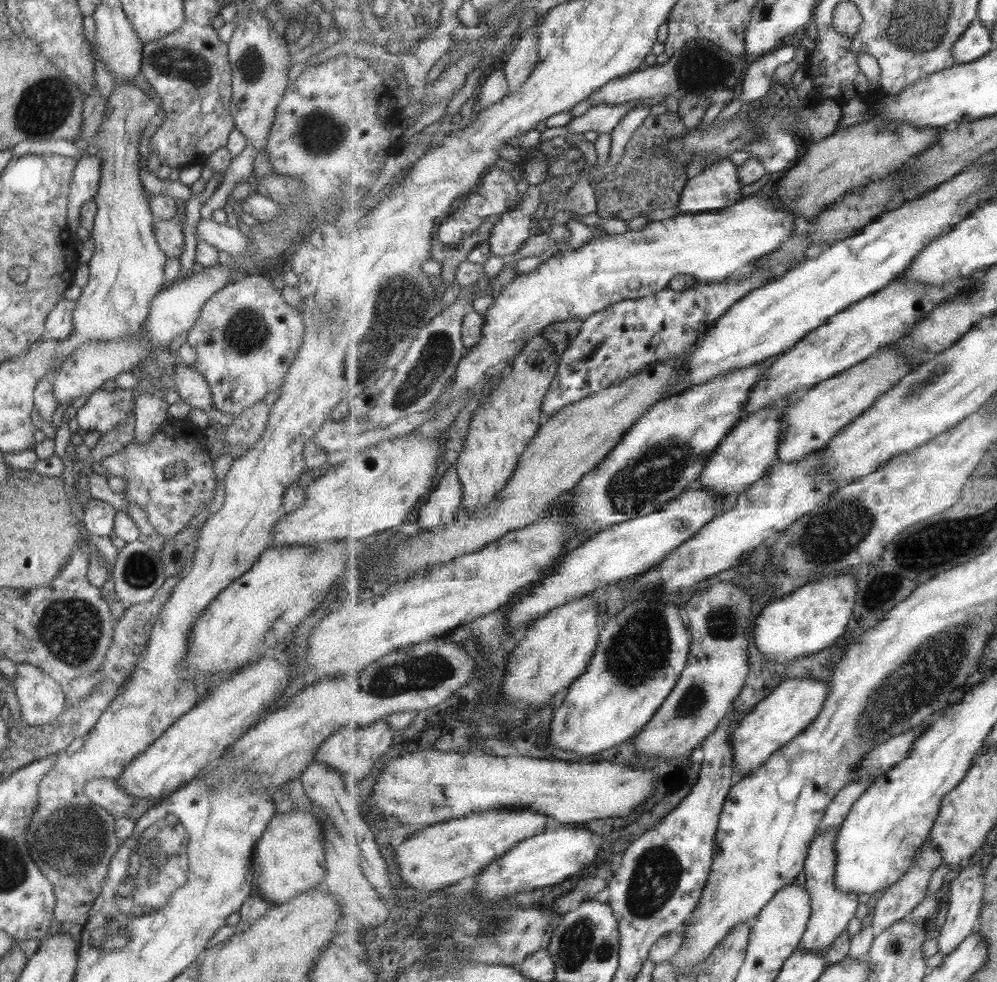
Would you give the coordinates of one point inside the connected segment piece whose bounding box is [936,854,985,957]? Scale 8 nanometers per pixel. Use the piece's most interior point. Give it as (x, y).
(963, 918)

